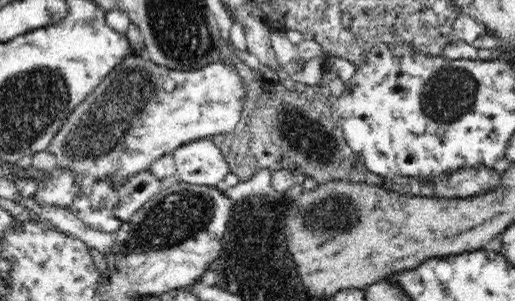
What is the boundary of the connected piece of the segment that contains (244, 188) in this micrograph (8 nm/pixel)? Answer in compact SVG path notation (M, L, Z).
M263 167L250 177L250 179L240 182L239 184L226 187L225 189L218 189L222 191L222 195L230 200L230 204L233 205L238 200L244 199L244 197L250 195L272 195L274 197L284 197L289 199L288 195L279 194L274 191L271 181L272 171L267 167Z

